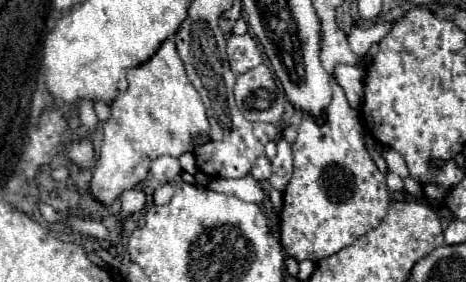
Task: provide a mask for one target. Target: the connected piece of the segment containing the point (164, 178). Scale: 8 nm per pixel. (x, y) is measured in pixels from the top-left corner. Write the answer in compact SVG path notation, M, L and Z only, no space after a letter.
M159 156L151 162L151 176L161 184L173 182L179 174L181 174L181 166L179 160L173 156Z

